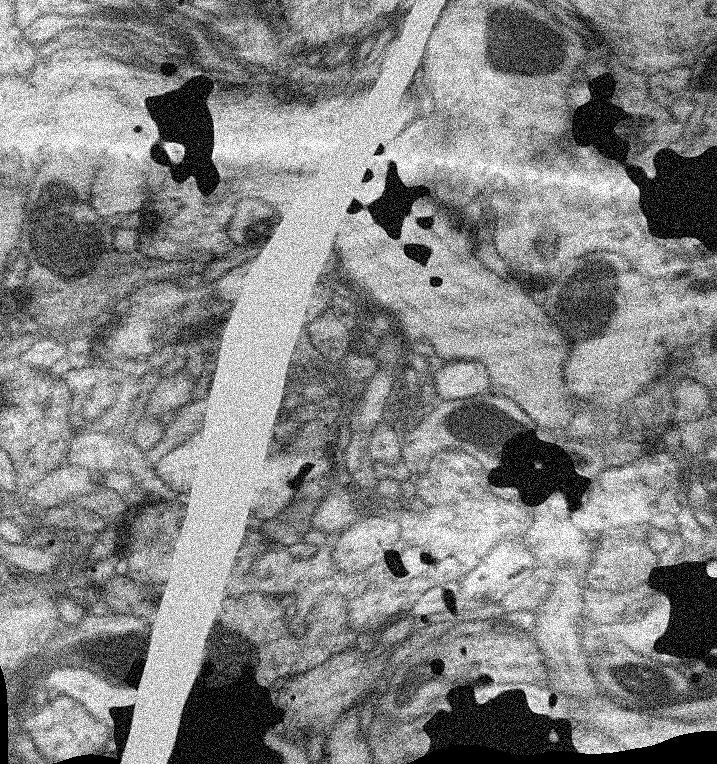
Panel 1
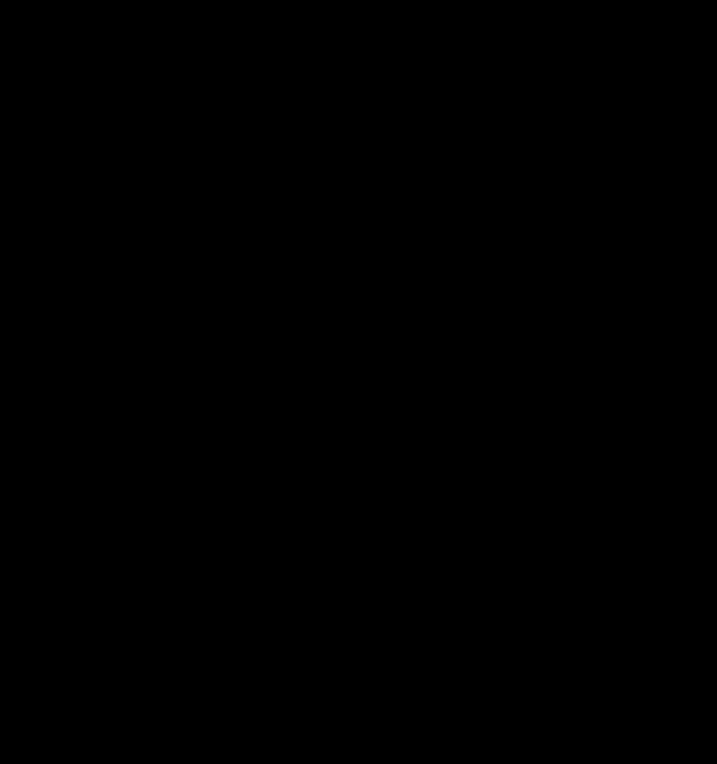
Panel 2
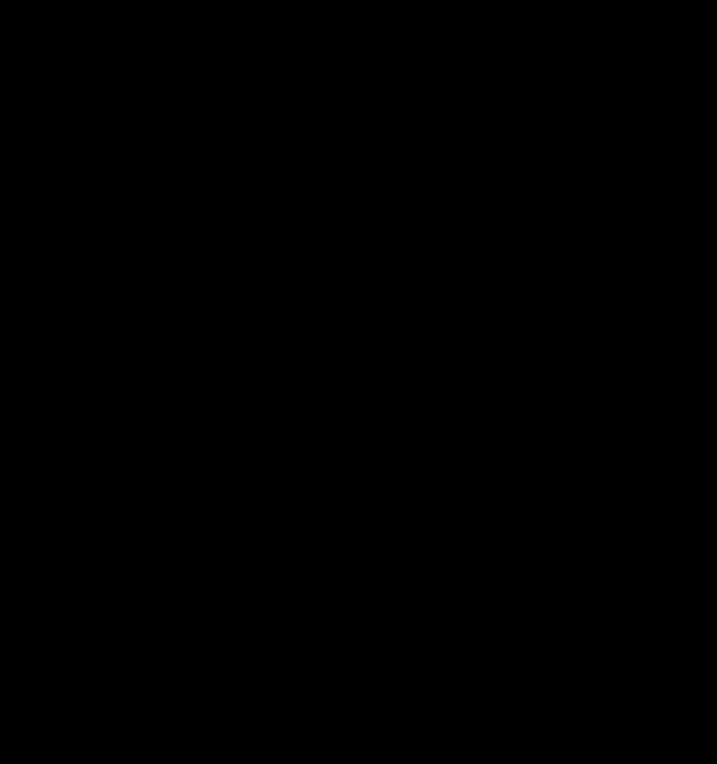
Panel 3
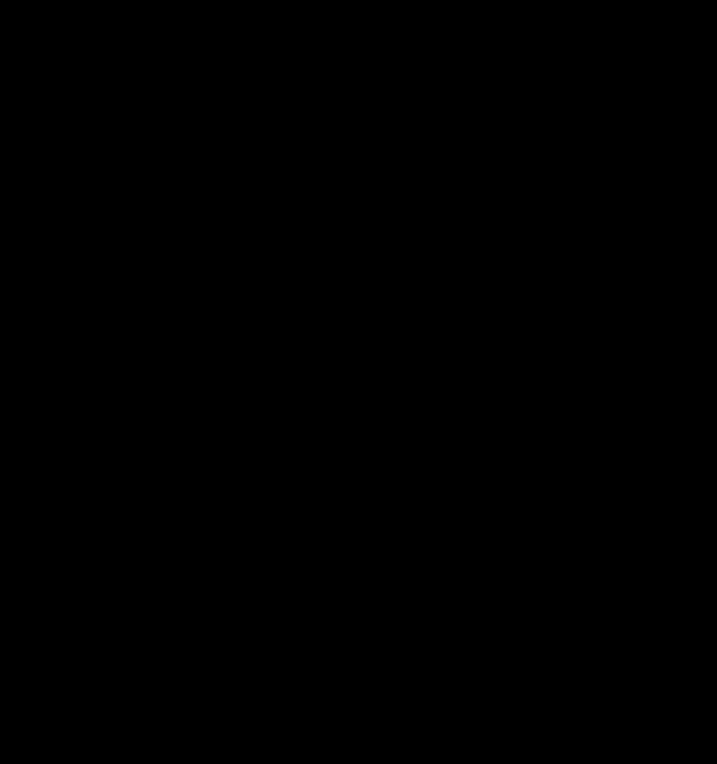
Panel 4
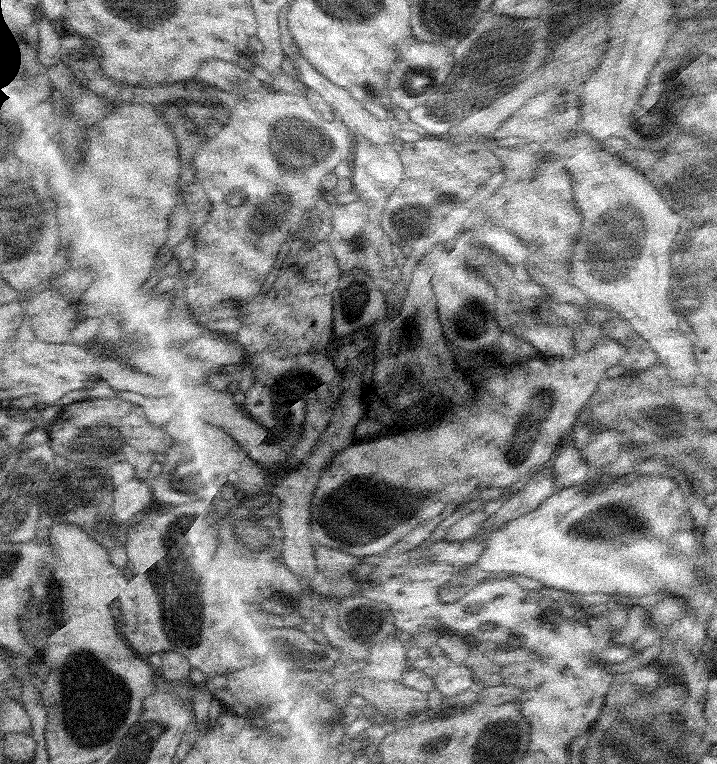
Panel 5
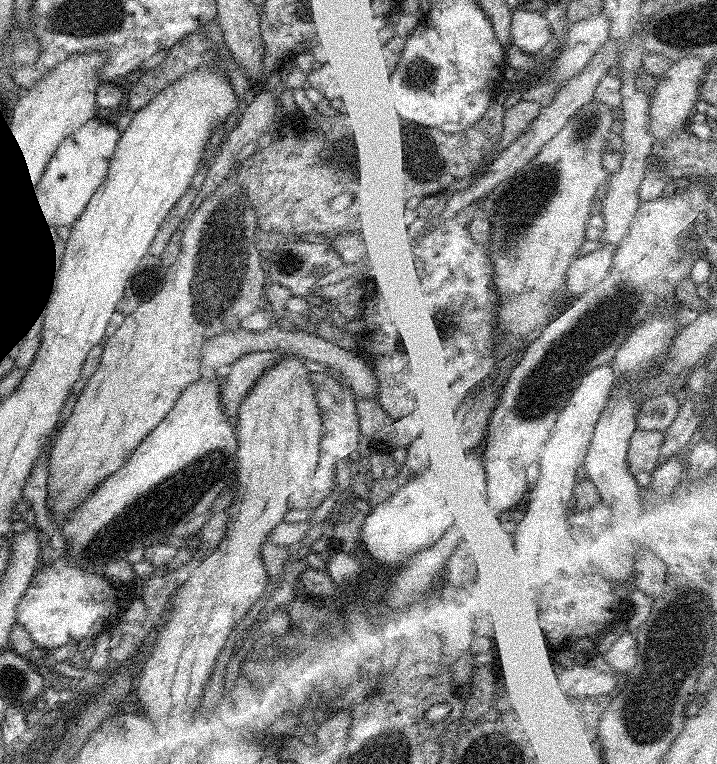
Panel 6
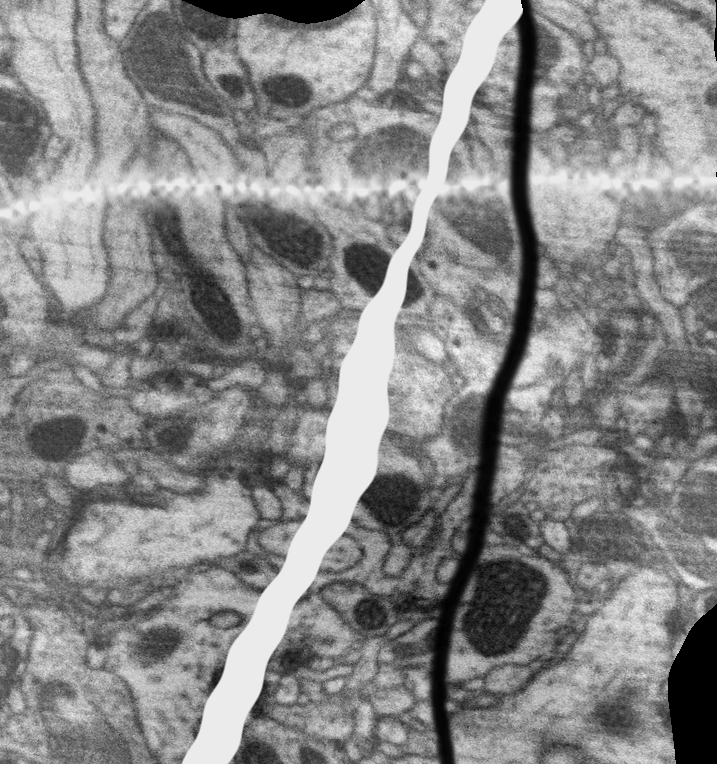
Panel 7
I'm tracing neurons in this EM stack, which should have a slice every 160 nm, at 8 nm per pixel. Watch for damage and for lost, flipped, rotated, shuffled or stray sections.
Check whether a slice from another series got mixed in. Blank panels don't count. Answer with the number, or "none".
6

